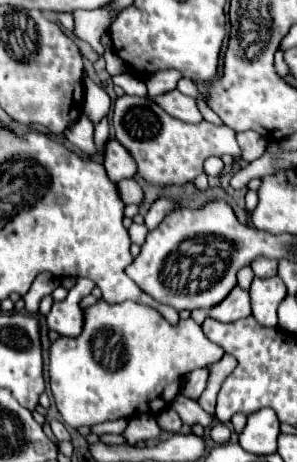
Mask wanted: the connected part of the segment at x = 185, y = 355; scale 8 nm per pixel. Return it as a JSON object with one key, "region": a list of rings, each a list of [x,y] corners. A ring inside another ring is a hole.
{"region":[[[99,300],[97,304],[85,308],[83,330],[75,338],[77,346],[69,348],[67,338],[51,342],[49,350],[49,386],[55,398],[55,406],[61,412],[63,420],[73,426],[93,426],[107,420],[131,418],[135,414],[159,414],[169,406],[175,394],[181,392],[183,378],[195,368],[207,368],[223,358],[221,346],[209,342],[205,332],[193,318],[179,320],[177,326],[171,326],[157,310],[137,302],[107,304]]]}

